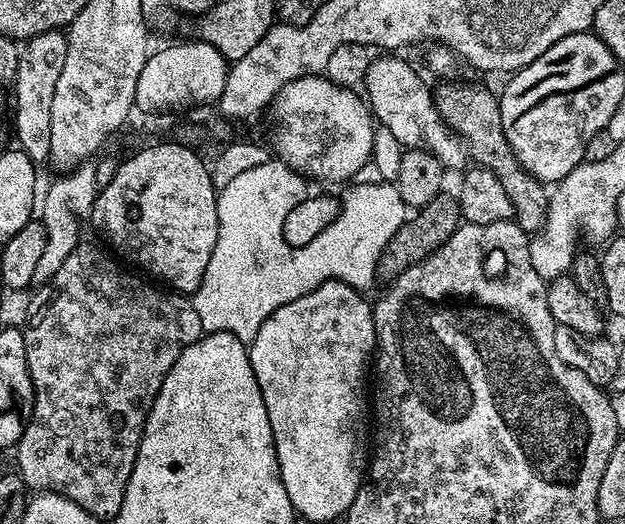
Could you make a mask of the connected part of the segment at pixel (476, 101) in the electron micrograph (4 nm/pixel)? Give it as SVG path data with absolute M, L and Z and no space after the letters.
M442 85L439 89L433 90L434 101L438 105L438 110L446 118L451 129L457 131L464 138L468 146L468 157L475 166L488 169L493 172L500 183L504 186L504 191L508 191L508 199L512 199L514 204L514 217L520 228L527 235L534 235L546 224L547 209L550 198L548 189L543 182L537 181L533 175L522 168L522 164L516 159L512 151L512 143L508 143L508 135L504 135L504 123L500 119L499 94L490 89L457 89L454 85Z

